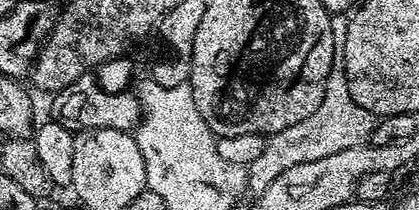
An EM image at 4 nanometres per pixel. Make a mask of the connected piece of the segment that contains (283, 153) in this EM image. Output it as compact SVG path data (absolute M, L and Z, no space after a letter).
M334 66L327 78L327 86L323 94L323 102L319 102L319 110L311 114L311 118L303 118L303 122L295 122L295 126L287 126L287 130L272 133L268 137L263 154L255 158L251 171L247 176L250 189L266 188L283 170L303 162L315 162L319 158L327 158L327 154L335 154L339 150L355 148L368 141L373 131L375 117L355 98L349 89L344 67Z

